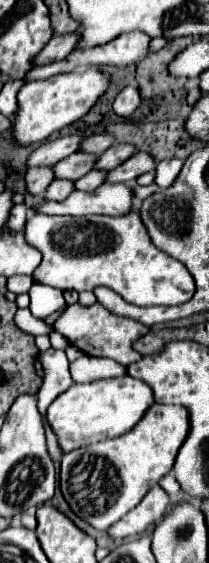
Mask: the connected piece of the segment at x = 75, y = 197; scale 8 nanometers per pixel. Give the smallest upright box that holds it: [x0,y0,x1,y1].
[36,183,132,217]

